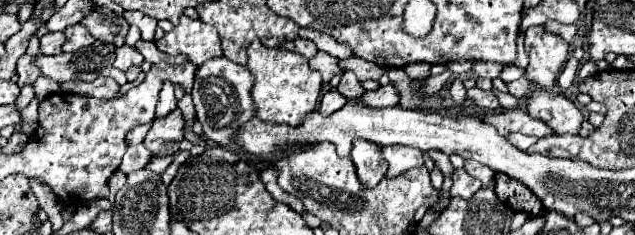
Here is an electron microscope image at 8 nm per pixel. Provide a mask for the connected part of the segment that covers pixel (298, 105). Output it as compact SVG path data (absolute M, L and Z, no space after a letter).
M259 39L249 45L247 53L249 53L247 67L255 77L251 91L253 107L257 109L255 117L263 121L275 121L297 127L309 111L317 109L323 81L317 71L309 69L305 57L283 49L267 49L265 45L261 45Z

